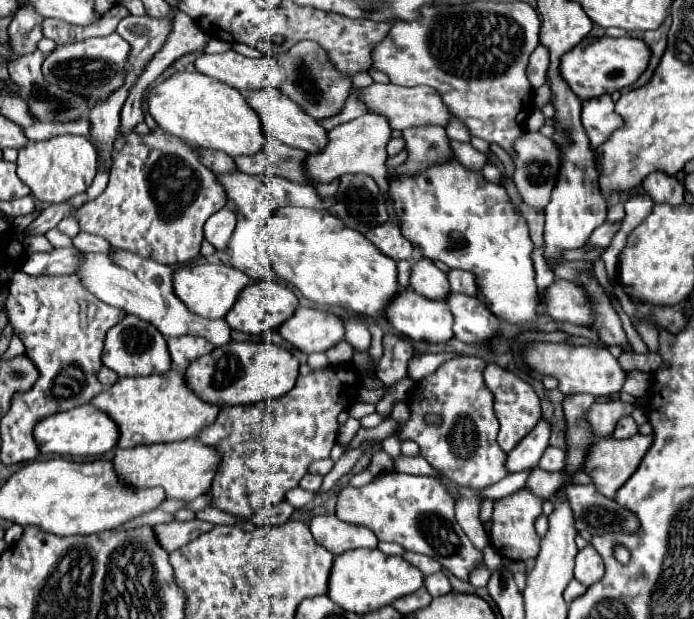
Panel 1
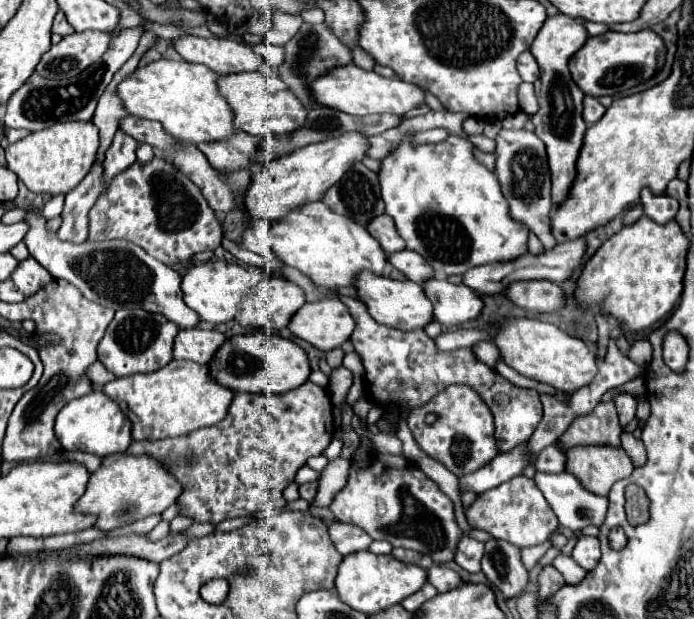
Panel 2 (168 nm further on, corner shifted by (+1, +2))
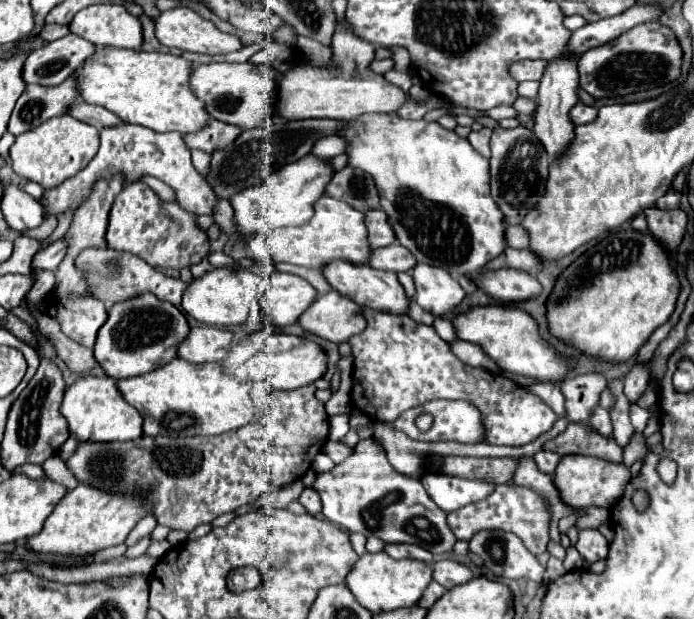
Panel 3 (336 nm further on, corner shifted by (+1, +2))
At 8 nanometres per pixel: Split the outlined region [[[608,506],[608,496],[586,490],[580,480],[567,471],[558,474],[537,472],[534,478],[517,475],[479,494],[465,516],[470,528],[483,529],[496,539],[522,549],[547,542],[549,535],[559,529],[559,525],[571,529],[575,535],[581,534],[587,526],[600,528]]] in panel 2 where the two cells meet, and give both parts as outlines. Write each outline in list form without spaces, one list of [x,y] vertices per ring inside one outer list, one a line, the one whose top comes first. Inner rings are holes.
[[[567,471],[558,474],[537,472],[534,481],[550,505],[551,511],[556,514],[561,527],[571,529],[575,535],[579,535],[587,526],[600,528],[604,523],[609,506],[608,496],[596,495],[586,490],[574,475]]]
[[[524,474],[512,477],[506,483],[479,494],[465,516],[470,528],[483,529],[496,539],[506,541],[519,549],[545,543],[549,535],[559,529],[556,514],[551,511],[534,478],[526,477]]]

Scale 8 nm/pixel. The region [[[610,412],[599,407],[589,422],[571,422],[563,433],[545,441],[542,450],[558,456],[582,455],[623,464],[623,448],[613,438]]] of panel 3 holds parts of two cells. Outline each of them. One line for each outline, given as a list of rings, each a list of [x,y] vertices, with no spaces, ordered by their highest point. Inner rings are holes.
[[[599,407],[594,410],[593,417],[590,419],[592,429],[596,430],[603,438],[612,439],[613,434],[613,423],[610,418],[610,412],[607,409]]]
[[[571,422],[563,433],[545,441],[542,450],[552,451],[558,456],[582,455],[623,464],[623,448],[614,438],[603,438],[592,429],[589,422]]]

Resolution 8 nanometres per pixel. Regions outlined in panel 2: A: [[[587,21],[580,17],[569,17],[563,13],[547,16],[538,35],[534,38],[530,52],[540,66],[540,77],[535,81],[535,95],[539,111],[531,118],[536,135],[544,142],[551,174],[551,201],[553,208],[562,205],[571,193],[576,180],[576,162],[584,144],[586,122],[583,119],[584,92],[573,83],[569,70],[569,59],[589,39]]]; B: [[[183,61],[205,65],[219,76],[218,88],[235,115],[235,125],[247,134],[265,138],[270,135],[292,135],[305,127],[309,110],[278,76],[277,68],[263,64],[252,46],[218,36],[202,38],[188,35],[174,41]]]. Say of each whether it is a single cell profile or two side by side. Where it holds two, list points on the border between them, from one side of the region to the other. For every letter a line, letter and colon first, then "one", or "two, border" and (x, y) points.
A: one
B: two, border (263, 64), (254, 71), (219, 76)

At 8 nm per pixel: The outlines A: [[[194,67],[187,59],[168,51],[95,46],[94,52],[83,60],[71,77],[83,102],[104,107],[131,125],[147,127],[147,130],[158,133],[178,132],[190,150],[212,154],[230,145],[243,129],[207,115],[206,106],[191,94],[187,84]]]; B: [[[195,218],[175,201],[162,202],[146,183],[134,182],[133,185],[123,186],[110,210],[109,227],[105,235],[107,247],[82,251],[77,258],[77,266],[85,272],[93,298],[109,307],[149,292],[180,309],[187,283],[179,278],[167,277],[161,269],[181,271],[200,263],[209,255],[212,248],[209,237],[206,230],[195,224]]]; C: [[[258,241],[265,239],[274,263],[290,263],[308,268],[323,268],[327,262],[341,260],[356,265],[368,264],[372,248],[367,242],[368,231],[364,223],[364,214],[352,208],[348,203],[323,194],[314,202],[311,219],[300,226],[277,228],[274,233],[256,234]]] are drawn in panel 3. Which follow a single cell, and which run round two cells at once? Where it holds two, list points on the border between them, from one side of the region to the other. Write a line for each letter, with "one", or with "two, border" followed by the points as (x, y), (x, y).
A: two, border (211, 118), (196, 130), (187, 131), (182, 134)
B: two, border (107, 245), (109, 248), (114, 248), (124, 253), (135, 254), (160, 270)
C: one

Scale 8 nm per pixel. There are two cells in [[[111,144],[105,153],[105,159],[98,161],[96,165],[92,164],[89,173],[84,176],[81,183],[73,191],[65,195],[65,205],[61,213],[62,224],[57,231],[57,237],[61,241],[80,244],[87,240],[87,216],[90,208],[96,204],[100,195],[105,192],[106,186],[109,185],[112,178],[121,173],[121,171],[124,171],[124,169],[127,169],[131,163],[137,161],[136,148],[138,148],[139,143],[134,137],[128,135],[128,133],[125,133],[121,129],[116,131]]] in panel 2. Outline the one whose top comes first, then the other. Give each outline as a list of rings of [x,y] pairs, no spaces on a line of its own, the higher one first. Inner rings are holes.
[[[121,129],[116,131],[111,144],[105,153],[104,159],[105,175],[103,179],[105,187],[109,185],[115,175],[137,161],[136,148],[138,148],[139,143],[128,133]]]
[[[104,160],[98,161],[81,183],[65,195],[65,205],[61,218],[62,224],[57,231],[61,241],[74,244],[84,243],[88,237],[87,216],[106,187],[104,186]]]

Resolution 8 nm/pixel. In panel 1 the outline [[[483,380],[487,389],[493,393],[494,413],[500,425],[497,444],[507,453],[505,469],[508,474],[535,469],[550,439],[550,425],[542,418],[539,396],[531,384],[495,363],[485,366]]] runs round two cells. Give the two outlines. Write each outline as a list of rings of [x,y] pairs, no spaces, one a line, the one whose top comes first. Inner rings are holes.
[[[489,363],[485,366],[483,380],[487,389],[493,393],[494,413],[500,425],[497,444],[501,447],[501,450],[508,454],[542,419],[539,396],[531,387],[531,384],[495,363]]]
[[[542,418],[537,426],[507,454],[505,469],[508,474],[533,470],[538,467],[545,449],[549,446],[549,439],[550,425]]]

